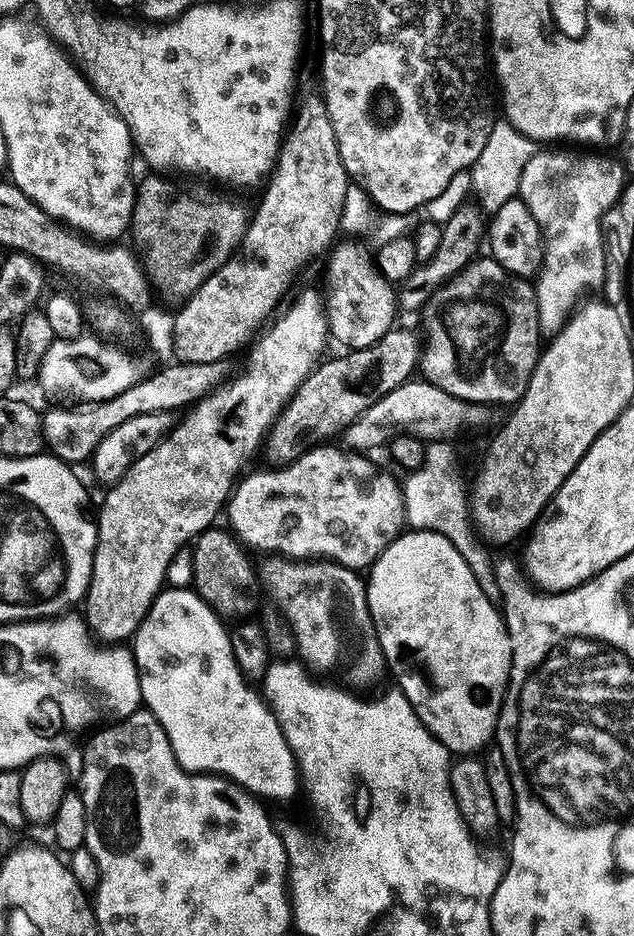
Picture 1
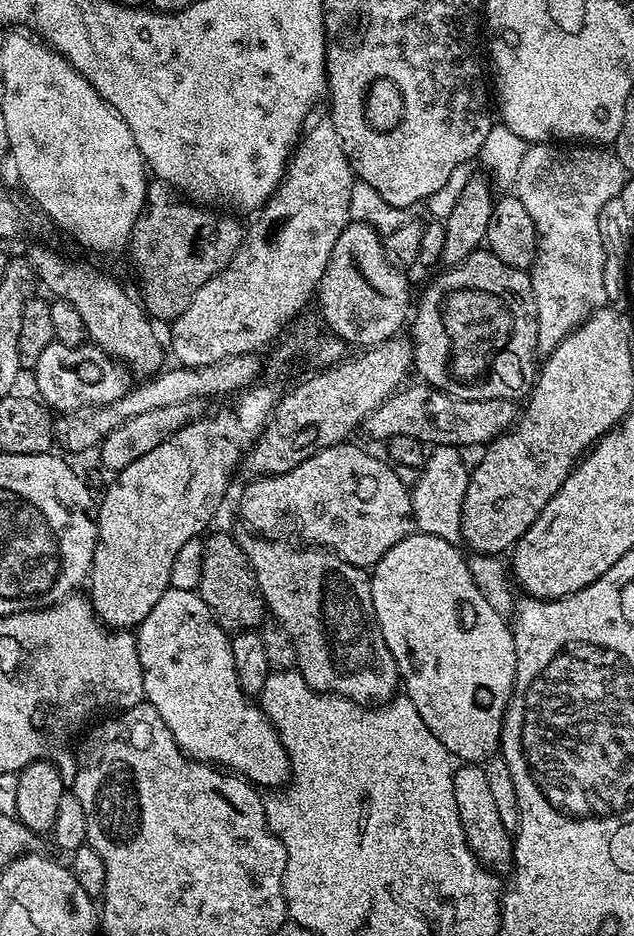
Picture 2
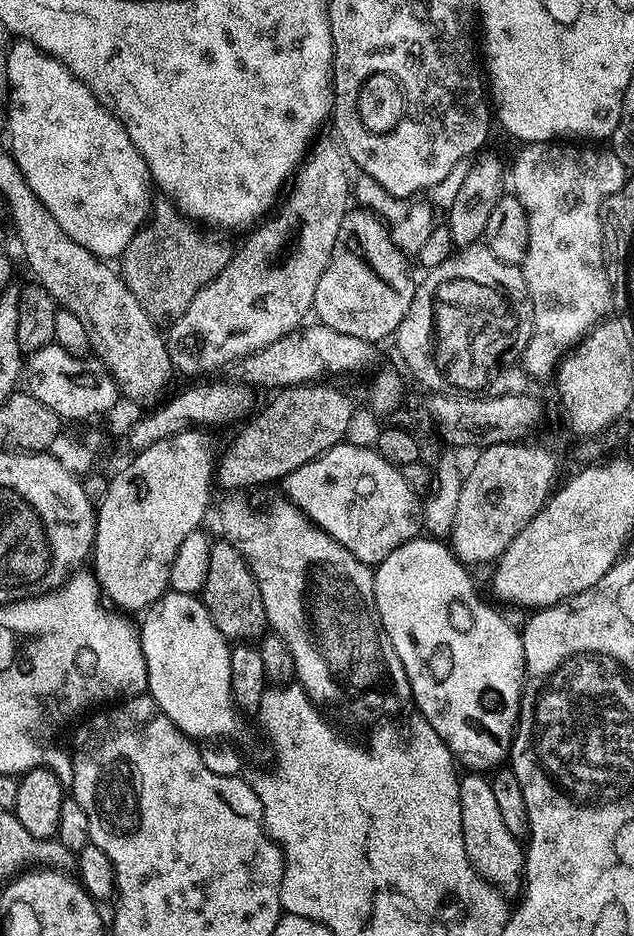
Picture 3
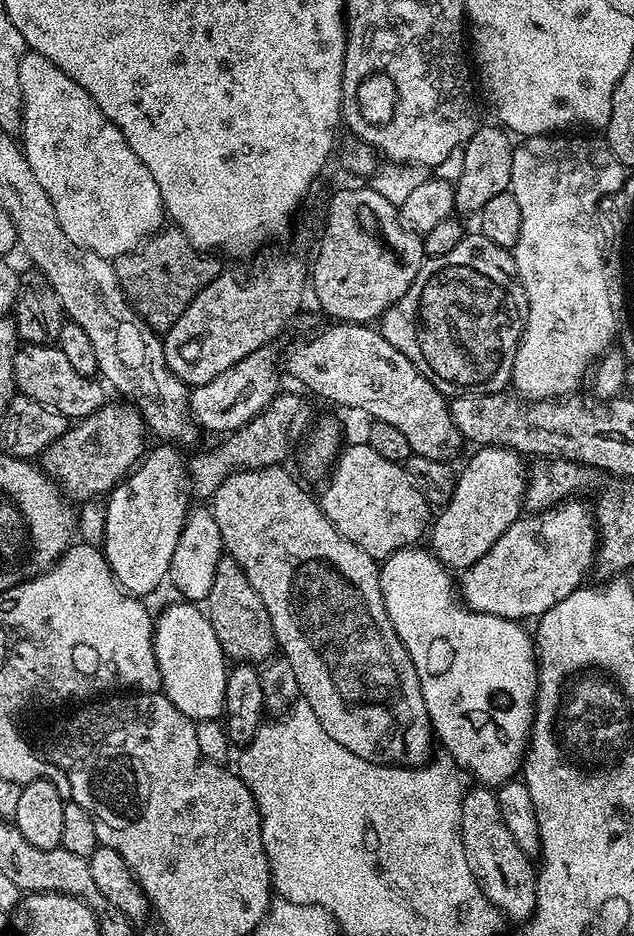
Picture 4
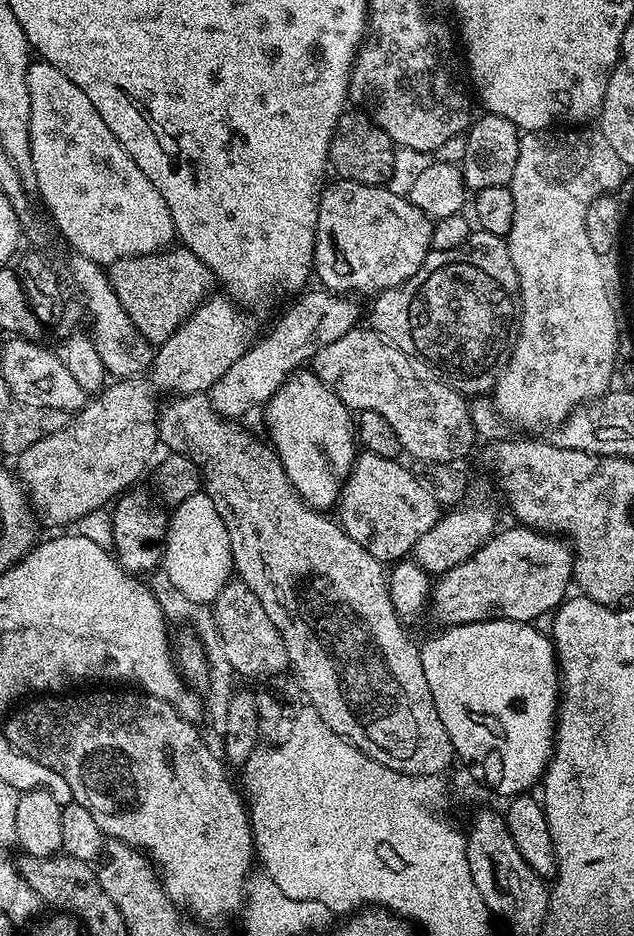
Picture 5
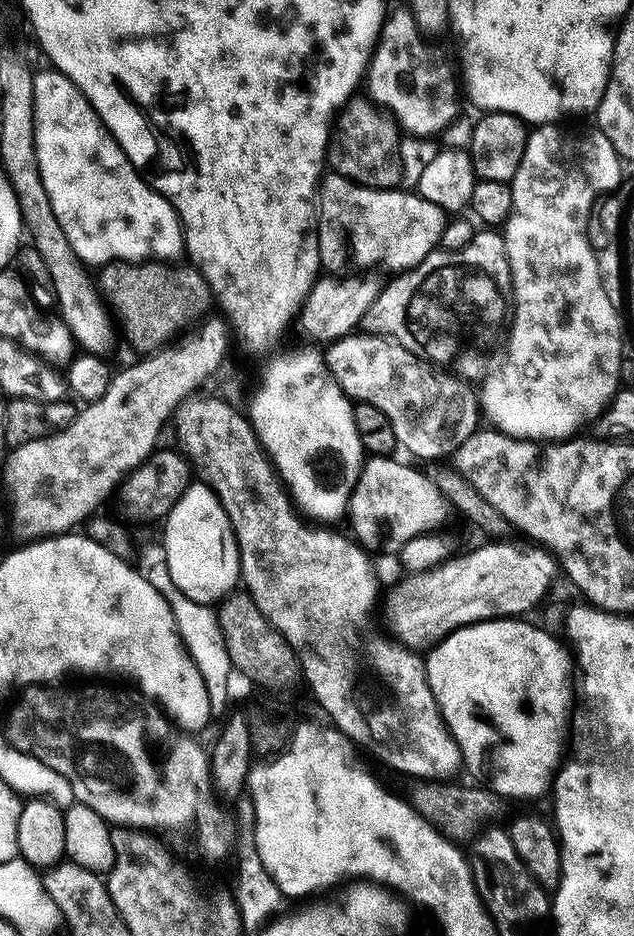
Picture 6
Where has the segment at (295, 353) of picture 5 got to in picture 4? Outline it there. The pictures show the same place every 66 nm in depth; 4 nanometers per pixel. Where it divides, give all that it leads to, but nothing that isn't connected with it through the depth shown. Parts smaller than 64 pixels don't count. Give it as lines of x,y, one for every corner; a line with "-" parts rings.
275,347
259,348
246,358
234,362
230,370
222,370
218,378
210,378
210,382
195,385
188,398
188,407
192,419
201,429
208,432
229,434
246,426
256,415
263,411
278,393
280,376
276,373

